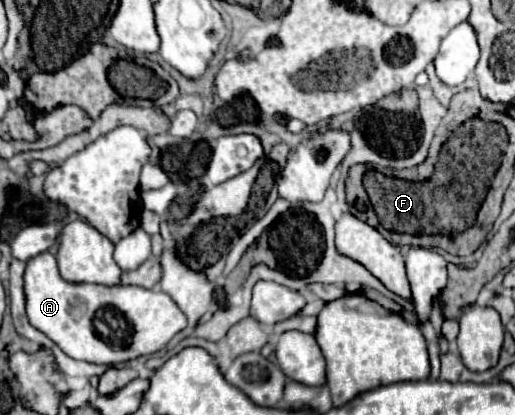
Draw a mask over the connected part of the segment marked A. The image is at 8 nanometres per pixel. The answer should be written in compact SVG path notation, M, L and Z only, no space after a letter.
M50 252L30 258L24 270L26 314L30 324L44 332L76 360L118 366L132 358L164 348L186 326L186 316L176 302L160 292L140 286L98 286L66 282Z

